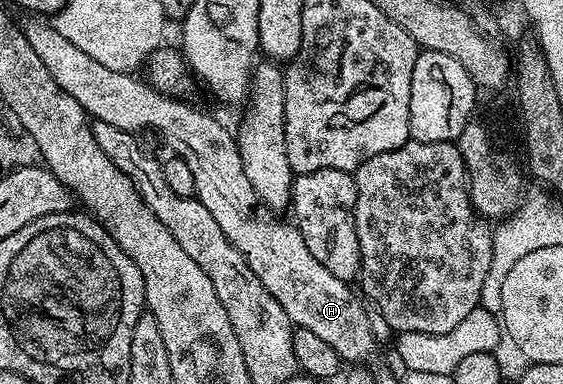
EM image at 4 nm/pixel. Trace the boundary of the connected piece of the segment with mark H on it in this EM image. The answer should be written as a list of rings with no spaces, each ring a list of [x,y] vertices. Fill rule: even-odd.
[[[37,21],[41,22],[24,23],[23,29],[31,48],[35,48],[55,84],[79,100],[90,119],[115,124],[115,128],[130,132],[162,130],[166,140],[173,145],[172,153],[183,155],[195,176],[195,197],[211,212],[211,216],[215,216],[219,228],[223,228],[239,252],[243,252],[251,272],[263,280],[267,292],[283,304],[283,312],[287,312],[294,327],[315,332],[315,336],[335,348],[342,363],[368,363],[365,361],[379,349],[379,343],[367,318],[366,303],[350,283],[339,280],[339,276],[331,276],[331,272],[327,272],[327,268],[311,256],[296,225],[288,221],[285,223],[278,211],[258,196],[251,180],[247,180],[234,131],[228,130],[207,111],[188,106],[188,101],[160,94],[144,77],[136,78],[136,73],[124,74],[115,72],[115,68],[103,68],[99,60],[91,60],[87,52],[59,36],[48,21]]]

